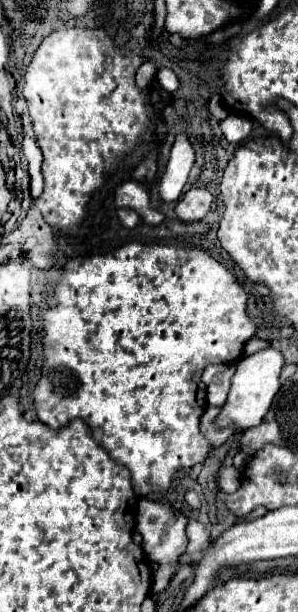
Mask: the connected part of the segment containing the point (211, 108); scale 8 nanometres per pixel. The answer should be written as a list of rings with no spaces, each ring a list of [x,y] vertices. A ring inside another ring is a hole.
[[[214,95],[213,99],[208,102],[208,111],[219,121],[225,119],[229,114],[228,110],[223,106],[219,95]]]

